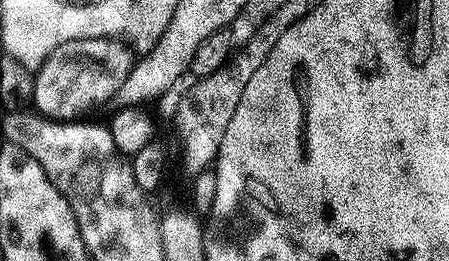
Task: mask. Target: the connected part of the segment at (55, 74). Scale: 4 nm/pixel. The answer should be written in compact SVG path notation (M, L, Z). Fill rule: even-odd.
M118 37L75 39L62 43L36 71L36 91L47 94L46 115L65 122L76 119L81 111L105 100L110 101L121 83L132 72L135 61L131 47Z

